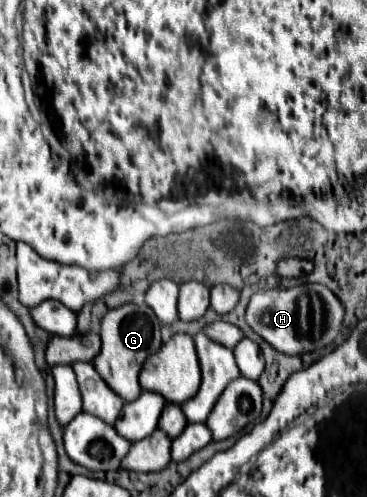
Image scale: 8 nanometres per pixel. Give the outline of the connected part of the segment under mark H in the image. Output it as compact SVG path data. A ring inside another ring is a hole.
M300 284L288 290L260 290L250 298L246 322L266 342L276 346L276 350L284 354L304 354L328 346L340 334L344 322L344 304L324 284Z

